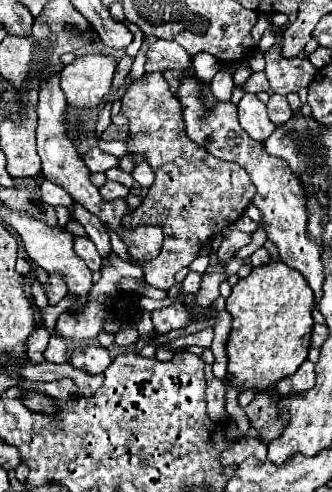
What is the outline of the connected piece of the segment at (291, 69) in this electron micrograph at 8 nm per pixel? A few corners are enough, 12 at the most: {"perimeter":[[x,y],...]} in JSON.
{"perimeter":[[283,29],[264,54],[264,72],[278,95],[296,93],[314,79],[307,58],[281,54]]}

